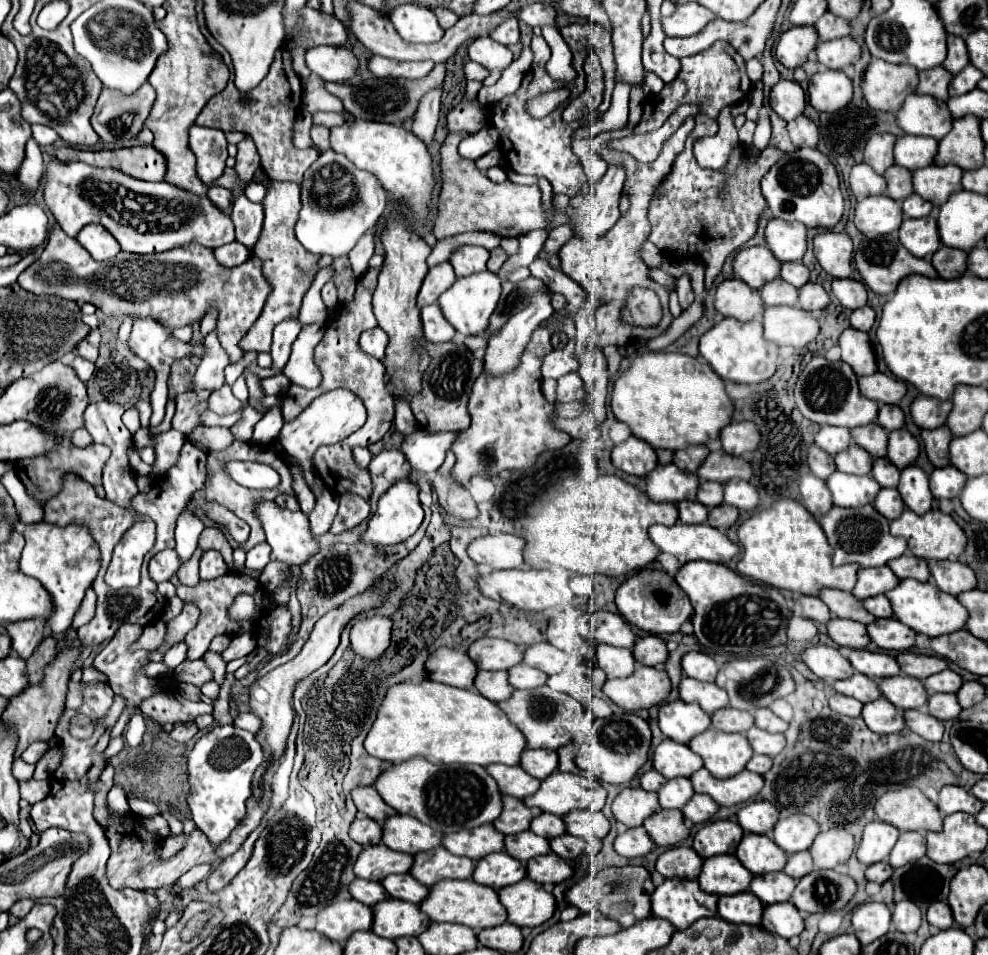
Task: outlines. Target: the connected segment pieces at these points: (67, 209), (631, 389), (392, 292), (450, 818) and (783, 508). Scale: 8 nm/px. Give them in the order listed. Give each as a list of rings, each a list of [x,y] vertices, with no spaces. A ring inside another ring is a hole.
[[[58,160],[46,166],[46,178],[46,206],[70,238],[76,238],[86,224],[98,222],[118,240],[122,250],[134,254],[166,252],[192,242],[210,248],[234,242],[230,216],[218,210],[208,196],[182,192],[182,188],[174,188],[174,184],[144,182],[118,170],[102,170],[84,162],[62,164]],[[192,206],[200,206],[194,216]]]
[[[644,352],[636,356],[630,368],[614,382],[614,394],[610,400],[614,416],[628,424],[632,434],[640,440],[646,440],[652,448],[666,450],[682,450],[694,444],[706,444],[708,440],[716,440],[718,432],[732,422],[734,404],[724,390],[724,380],[716,376],[716,372],[698,358],[690,358],[686,354],[674,352]]]
[[[392,220],[380,234],[380,240],[384,244],[386,256],[384,266],[378,278],[378,288],[374,292],[374,314],[378,320],[378,326],[388,334],[388,346],[384,356],[384,366],[388,374],[388,384],[392,386],[392,396],[410,400],[416,396],[422,384],[422,372],[430,364],[430,356],[424,348],[424,336],[422,336],[422,322],[420,322],[420,308],[416,306],[416,294],[420,290],[420,284],[428,272],[426,258],[430,256],[430,246],[418,238],[414,232],[410,232],[404,224]]]
[[[412,758],[390,766],[376,780],[374,788],[398,814],[414,816],[444,834],[494,822],[502,812],[502,794],[496,780],[486,772],[486,768],[474,764],[442,766],[422,758]]]
[[[778,500],[772,504],[772,508],[756,512],[752,518],[740,524],[738,540],[744,548],[742,560],[738,562],[738,572],[756,582],[810,596],[818,596],[822,588],[852,590],[856,584],[860,566],[832,564],[834,548],[830,548],[824,530],[820,528],[818,520],[796,500]]]

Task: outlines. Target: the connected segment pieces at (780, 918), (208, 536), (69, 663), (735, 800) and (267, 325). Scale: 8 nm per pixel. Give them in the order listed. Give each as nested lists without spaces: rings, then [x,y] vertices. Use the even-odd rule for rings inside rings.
[[[780,902],[764,908],[762,926],[782,938],[792,938],[804,930],[804,920],[792,902]]]
[[[204,528],[202,534],[200,534],[198,546],[200,546],[202,550],[218,550],[218,552],[224,556],[224,560],[226,560],[228,566],[234,564],[232,546],[228,544],[228,540],[224,538],[224,534],[222,534],[220,528]]]
[[[74,648],[64,650],[46,668],[46,678],[40,684],[28,686],[20,696],[10,700],[10,706],[4,710],[2,720],[6,720],[6,724],[14,724],[14,730],[18,732],[18,752],[14,752],[14,758],[20,758],[22,748],[26,748],[26,744],[48,742],[50,738],[54,738],[54,728],[58,726],[60,716],[66,710],[64,708],[64,704],[66,704],[66,684],[70,680],[70,672],[74,670],[74,662],[78,660],[78,654],[80,652],[74,650]]]
[[[702,768],[696,774],[692,774],[690,780],[692,780],[694,792],[708,794],[718,806],[742,804],[742,802],[754,798],[764,786],[762,776],[748,772],[748,770],[742,770],[734,778],[718,780],[706,768]]]
[[[272,182],[266,198],[262,200],[264,206],[264,226],[262,226],[262,236],[254,248],[254,254],[264,260],[264,274],[272,284],[272,292],[266,300],[266,306],[256,320],[254,328],[242,338],[240,348],[244,352],[270,352],[272,344],[272,330],[278,322],[286,318],[298,316],[302,296],[310,288],[316,272],[318,272],[318,260],[320,256],[314,256],[312,252],[306,252],[302,244],[298,244],[294,236],[294,226],[298,222],[298,212],[300,212],[300,186],[294,182]]]

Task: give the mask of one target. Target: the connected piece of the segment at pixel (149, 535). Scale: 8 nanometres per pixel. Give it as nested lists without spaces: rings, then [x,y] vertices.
[[[138,514],[136,524],[122,536],[114,548],[112,562],[104,576],[106,584],[114,590],[134,588],[140,584],[140,566],[144,554],[154,546],[156,532],[154,522],[148,516]]]

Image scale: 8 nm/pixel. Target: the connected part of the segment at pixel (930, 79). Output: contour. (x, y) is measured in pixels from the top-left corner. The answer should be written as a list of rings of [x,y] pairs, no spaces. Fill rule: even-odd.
[[[942,66],[920,72],[920,84],[916,88],[918,94],[928,94],[938,100],[948,100],[948,84],[954,76],[946,72]]]

